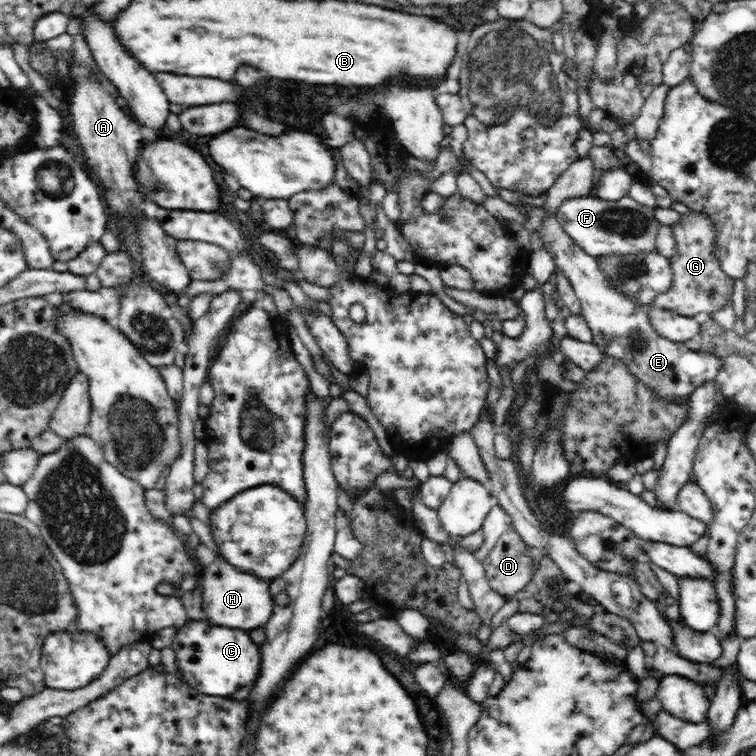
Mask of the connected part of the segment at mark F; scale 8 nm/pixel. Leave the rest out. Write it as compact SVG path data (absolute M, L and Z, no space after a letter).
M588 196L584 198L568 198L568 200L562 202L555 215L566 234L578 246L581 246L586 251L586 254L599 258L608 255L640 254L656 251L655 240L660 223L654 217L653 209L632 200L629 196L614 202L606 202L602 199Z

